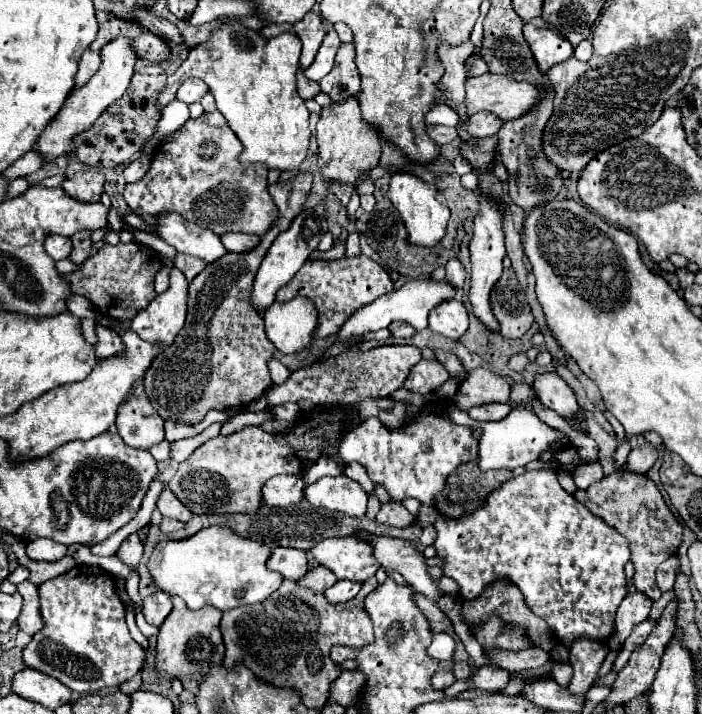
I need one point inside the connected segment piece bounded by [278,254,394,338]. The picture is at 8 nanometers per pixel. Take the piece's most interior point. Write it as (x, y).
(338, 288)

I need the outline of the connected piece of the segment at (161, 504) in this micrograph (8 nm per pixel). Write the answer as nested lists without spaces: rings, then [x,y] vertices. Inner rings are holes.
[[[164,488],[158,498],[158,510],[162,516],[180,522],[188,522],[192,518],[192,512],[180,500],[176,500],[176,496],[168,488]]]

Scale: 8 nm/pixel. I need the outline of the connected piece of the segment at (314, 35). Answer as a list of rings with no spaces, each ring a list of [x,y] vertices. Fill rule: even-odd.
[[[308,12],[302,20],[294,22],[294,24],[268,24],[266,28],[260,30],[260,34],[264,34],[266,38],[272,38],[272,36],[278,36],[282,32],[296,32],[298,38],[302,40],[302,56],[300,56],[300,66],[302,68],[308,68],[314,58],[316,58],[316,52],[324,40],[324,22],[320,18],[320,14],[316,12]]]

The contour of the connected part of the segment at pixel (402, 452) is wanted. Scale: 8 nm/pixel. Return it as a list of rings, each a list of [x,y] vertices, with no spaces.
[[[438,408],[422,410],[412,424],[398,430],[388,430],[378,418],[368,418],[342,436],[336,456],[344,462],[360,462],[374,484],[386,486],[390,498],[416,498],[424,504],[432,504],[434,496],[444,488],[448,474],[462,462],[478,456],[478,442],[472,440],[470,428],[452,424]]]

